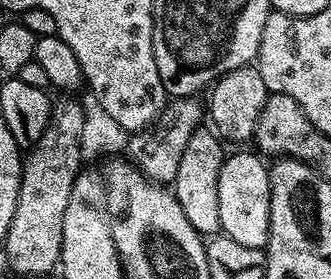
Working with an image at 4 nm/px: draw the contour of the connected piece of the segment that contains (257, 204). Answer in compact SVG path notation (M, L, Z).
M251 152L227 155L222 161L220 226L222 232L232 238L232 242L240 242L240 246L265 249L270 237L270 169L261 155Z

